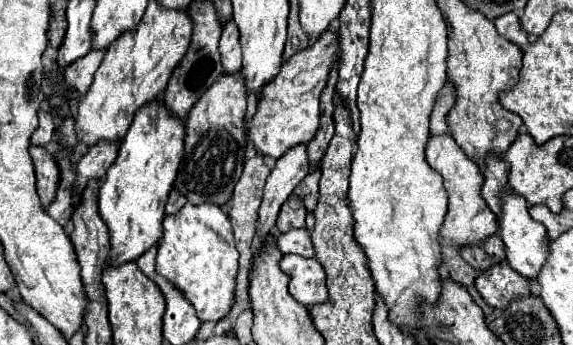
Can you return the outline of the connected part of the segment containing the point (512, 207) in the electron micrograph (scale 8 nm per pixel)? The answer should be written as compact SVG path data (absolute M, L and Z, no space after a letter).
M506 189L502 191L500 195L500 201L502 201L502 215L500 215L500 235L502 235L502 241L506 245L506 257L508 257L508 265L518 271L520 275L528 277L528 279L536 279L536 271L540 271L540 267L544 265L544 259L546 259L546 229L542 223L534 221L530 215L528 215L528 207L526 207L526 201Z

